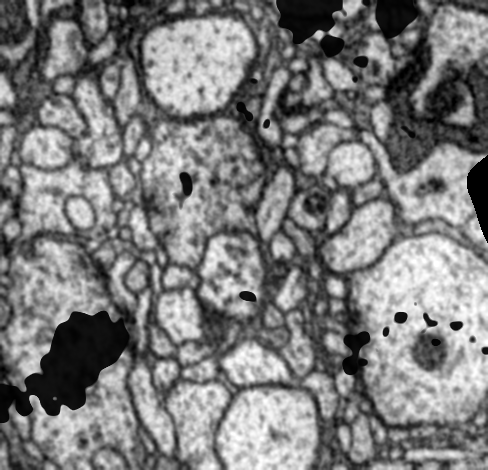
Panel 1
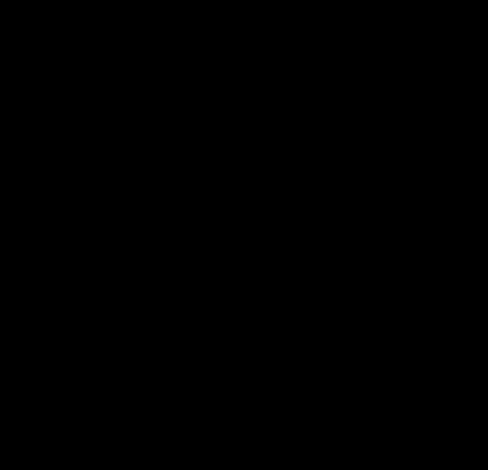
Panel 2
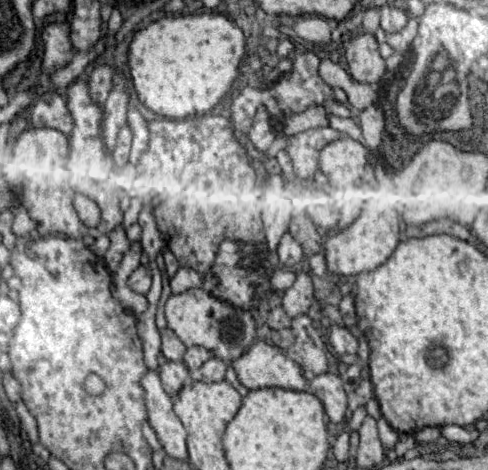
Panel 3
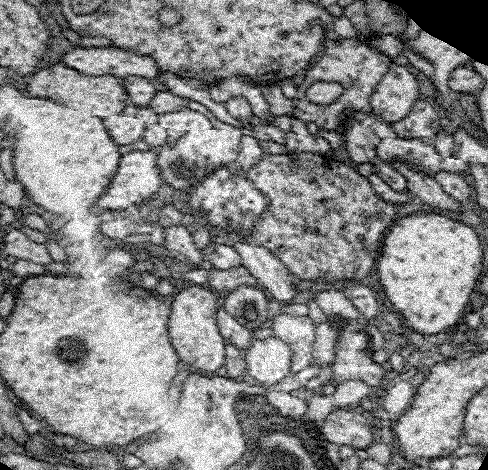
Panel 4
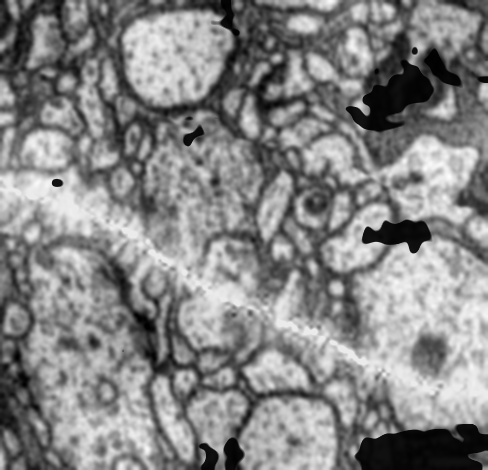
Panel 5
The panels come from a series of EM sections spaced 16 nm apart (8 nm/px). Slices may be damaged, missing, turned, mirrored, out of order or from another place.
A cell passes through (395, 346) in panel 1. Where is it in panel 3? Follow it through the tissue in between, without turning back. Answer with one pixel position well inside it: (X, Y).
(438, 315)

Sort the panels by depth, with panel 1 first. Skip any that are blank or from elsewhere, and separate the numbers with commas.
1, 5, 4, 3

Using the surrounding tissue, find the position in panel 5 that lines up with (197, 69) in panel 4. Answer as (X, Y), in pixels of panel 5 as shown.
(139, 342)

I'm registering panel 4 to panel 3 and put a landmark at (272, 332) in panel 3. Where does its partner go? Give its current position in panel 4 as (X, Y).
(161, 203)

